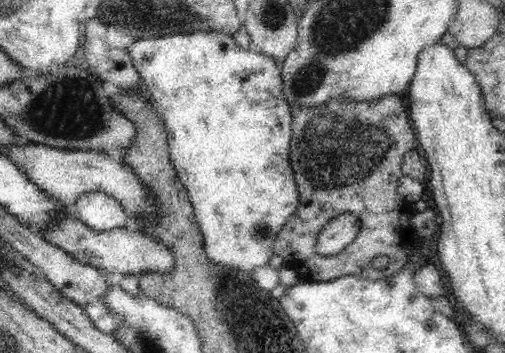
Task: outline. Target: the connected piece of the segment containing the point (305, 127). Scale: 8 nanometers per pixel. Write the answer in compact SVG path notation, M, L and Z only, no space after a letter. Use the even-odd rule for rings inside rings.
M384 95L373 101L348 101L346 97L336 97L320 103L317 107L290 105L292 115L292 144L290 162L294 168L297 193L300 204L291 217L281 226L273 242L273 253L282 256L283 266L298 272L297 278L303 281L330 281L334 278L356 275L366 280L384 280L398 274L408 262L412 242L416 239L411 225L414 210L397 191L398 179L404 155L416 148L416 133L411 124L409 110L406 110L402 96ZM351 212L361 220L356 238L343 251L333 255L316 253L316 240L324 226L340 216ZM386 256L389 264L384 269L376 269L372 260Z

